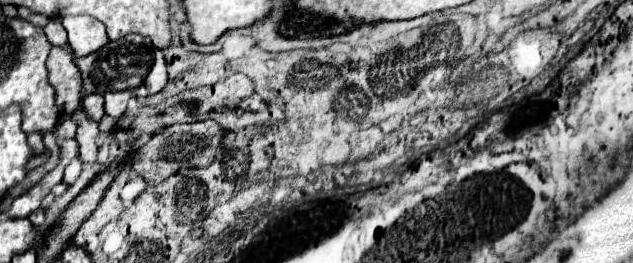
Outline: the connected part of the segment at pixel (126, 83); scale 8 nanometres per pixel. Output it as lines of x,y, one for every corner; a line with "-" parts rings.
126,34
116,42
84,56
74,58
82,74
82,94
100,94
104,96
104,108
108,116
122,116
132,98
144,98
160,92
168,82
166,62
162,50
152,46
152,40
140,34

